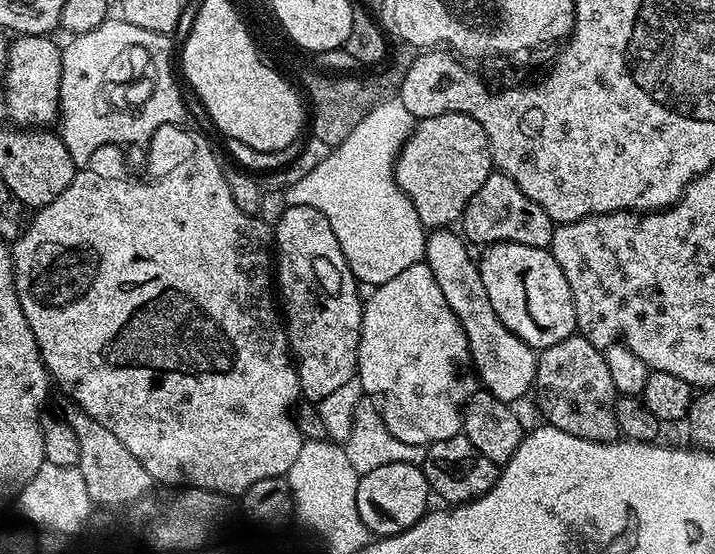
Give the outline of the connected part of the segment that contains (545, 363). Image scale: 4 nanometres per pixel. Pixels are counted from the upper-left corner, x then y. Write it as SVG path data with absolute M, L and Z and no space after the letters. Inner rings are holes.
M585 336L562 338L562 342L554 342L537 355L534 396L535 392L543 419L558 430L599 444L609 444L620 436L616 425L618 393L614 382L610 382L606 358Z

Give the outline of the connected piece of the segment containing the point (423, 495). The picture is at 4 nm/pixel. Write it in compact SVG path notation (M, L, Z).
M388 462L386 466L378 466L378 470L370 470L361 475L356 495L358 518L362 518L373 537L393 536L402 530L410 530L410 526L424 517L430 508L428 496L430 489L426 474L419 463Z

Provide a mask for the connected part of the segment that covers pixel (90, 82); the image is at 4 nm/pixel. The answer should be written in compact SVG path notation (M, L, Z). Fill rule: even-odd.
M109 18L102 26L98 26L98 30L71 37L67 42L69 44L65 43L62 48L58 135L66 150L70 150L70 158L77 166L87 165L90 154L94 154L94 150L102 146L129 146L128 144L140 144L143 140L145 143L151 141L152 135L162 126L180 124L183 121L184 100L176 85L173 41L169 37L141 30L139 26L130 26L130 22L122 18ZM112 32L116 32L116 36L112 36ZM108 40L116 40L116 44L108 44ZM124 44L148 44L148 48L156 48L156 92L152 92L148 108L140 108L140 112L120 112L120 108L108 108L108 100L100 100L104 56L112 56L112 52L104 52L104 48L124 48Z

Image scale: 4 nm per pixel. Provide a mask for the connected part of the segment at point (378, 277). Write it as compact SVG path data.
M398 98L384 100L378 106L374 106L350 130L348 137L331 149L328 158L321 163L306 178L300 182L283 189L284 202L294 206L314 206L314 210L322 210L334 229L334 238L338 238L342 254L350 266L352 275L361 285L372 284L379 286L390 278L402 274L402 270L414 266L424 260L424 241L426 229L418 218L414 206L408 201L402 189L396 184L396 156L404 141L408 139L414 127L414 118L406 106Z

